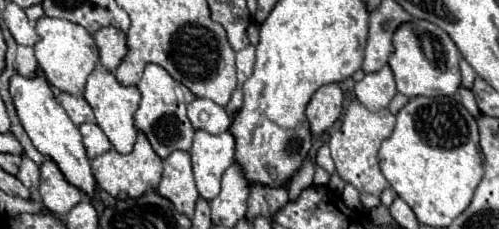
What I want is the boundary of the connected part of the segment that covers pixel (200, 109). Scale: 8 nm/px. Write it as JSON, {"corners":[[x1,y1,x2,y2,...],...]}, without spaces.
{"corners":[[196,98,188,106,188,118,196,130,204,130,208,134,226,132,232,122,226,110,208,98]]}

